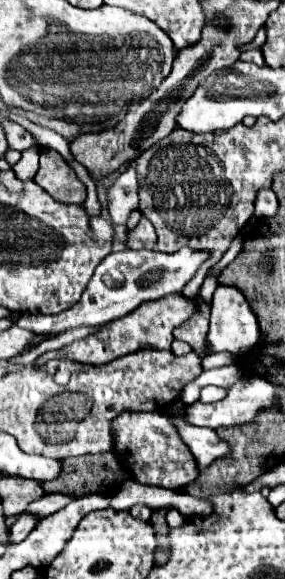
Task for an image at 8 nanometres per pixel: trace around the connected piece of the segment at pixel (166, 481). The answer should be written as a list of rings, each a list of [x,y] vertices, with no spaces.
[[[141,412],[141,414],[119,414],[113,420],[113,454],[119,464],[131,474],[133,480],[141,484],[161,486],[161,488],[181,488],[191,484],[199,470],[193,454],[179,438],[177,430],[169,422],[169,416],[157,412]]]

